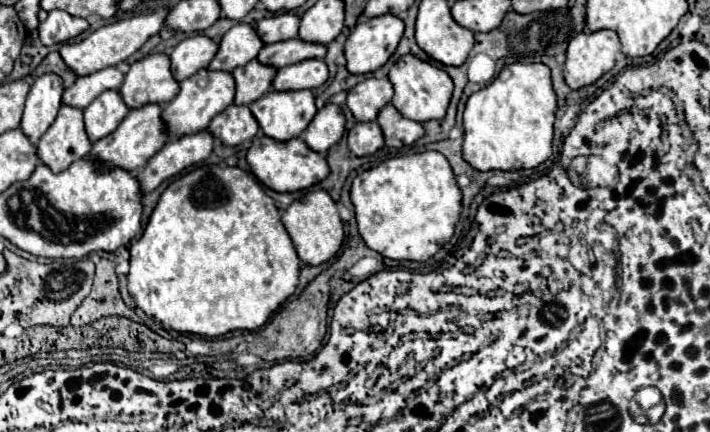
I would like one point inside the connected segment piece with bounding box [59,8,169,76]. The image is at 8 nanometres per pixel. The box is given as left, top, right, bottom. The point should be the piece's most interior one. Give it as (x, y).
(107, 46)

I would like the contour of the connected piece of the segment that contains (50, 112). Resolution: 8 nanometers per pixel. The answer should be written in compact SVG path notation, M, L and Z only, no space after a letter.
M49 72L41 74L35 84L29 90L27 104L23 110L21 130L33 138L33 142L39 142L39 138L47 132L47 128L55 122L59 110L61 110L61 96L63 96L63 78Z

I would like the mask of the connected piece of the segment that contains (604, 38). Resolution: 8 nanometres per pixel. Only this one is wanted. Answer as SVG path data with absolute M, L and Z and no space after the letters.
M613 30L577 34L567 48L563 70L567 86L579 90L597 82L605 72L615 66L619 52L621 44Z

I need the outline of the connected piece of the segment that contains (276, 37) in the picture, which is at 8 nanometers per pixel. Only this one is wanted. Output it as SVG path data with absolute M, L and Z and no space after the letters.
M283 12L257 22L257 32L265 44L273 44L273 42L297 38L299 24L301 24L301 18L297 14Z

